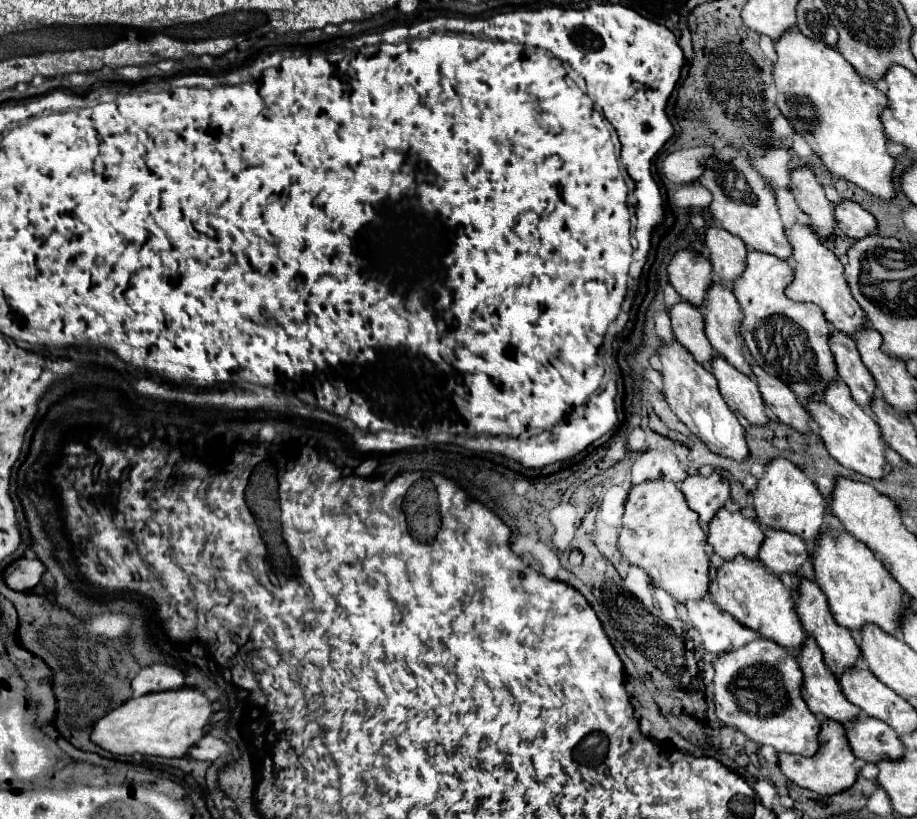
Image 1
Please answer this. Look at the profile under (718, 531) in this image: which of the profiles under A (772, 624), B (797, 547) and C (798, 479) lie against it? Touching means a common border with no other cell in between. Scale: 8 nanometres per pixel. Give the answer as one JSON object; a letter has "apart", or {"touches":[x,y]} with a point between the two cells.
{"A":{"touches":[743,557]},"B":{"touches":[762,543]},"C":{"touches":[759,524]}}

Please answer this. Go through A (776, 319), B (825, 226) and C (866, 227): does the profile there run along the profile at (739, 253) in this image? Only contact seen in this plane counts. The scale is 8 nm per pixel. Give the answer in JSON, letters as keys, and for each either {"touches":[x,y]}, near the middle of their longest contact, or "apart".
{"A":{"touches":[745,266]},"B":"apart","C":"apart"}

